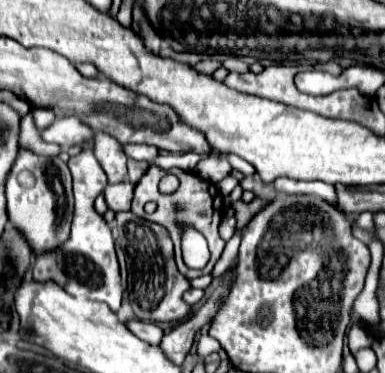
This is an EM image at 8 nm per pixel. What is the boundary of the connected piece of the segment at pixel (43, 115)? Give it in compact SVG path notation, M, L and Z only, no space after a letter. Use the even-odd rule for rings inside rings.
M34 108L34 122L38 130L42 130L44 122L50 122L50 120L54 120L54 112L50 108Z

